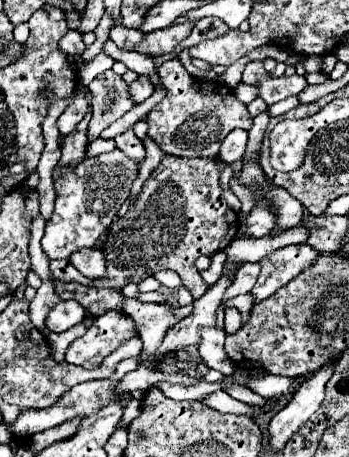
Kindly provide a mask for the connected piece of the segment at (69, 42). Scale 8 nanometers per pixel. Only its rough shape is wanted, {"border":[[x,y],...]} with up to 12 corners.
{"border":[[69,30],[59,40],[67,54],[83,54],[83,34]]}

